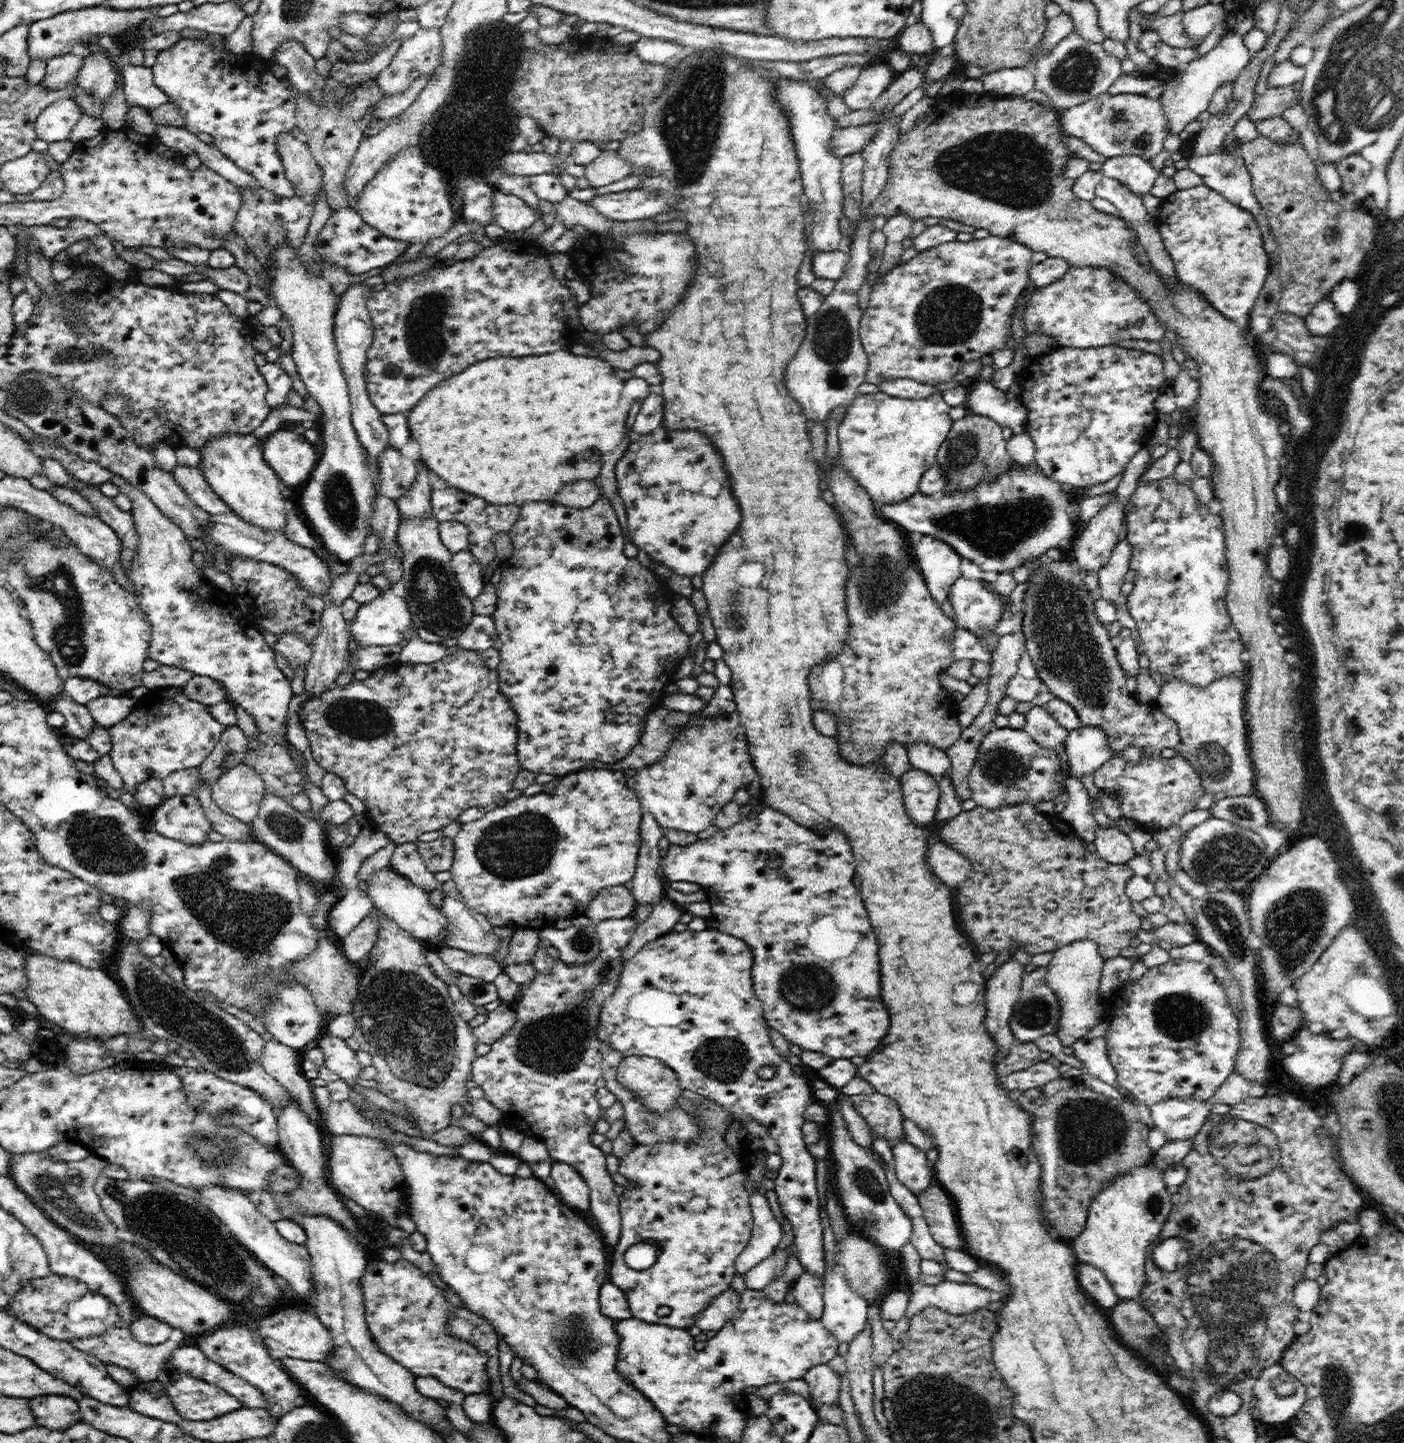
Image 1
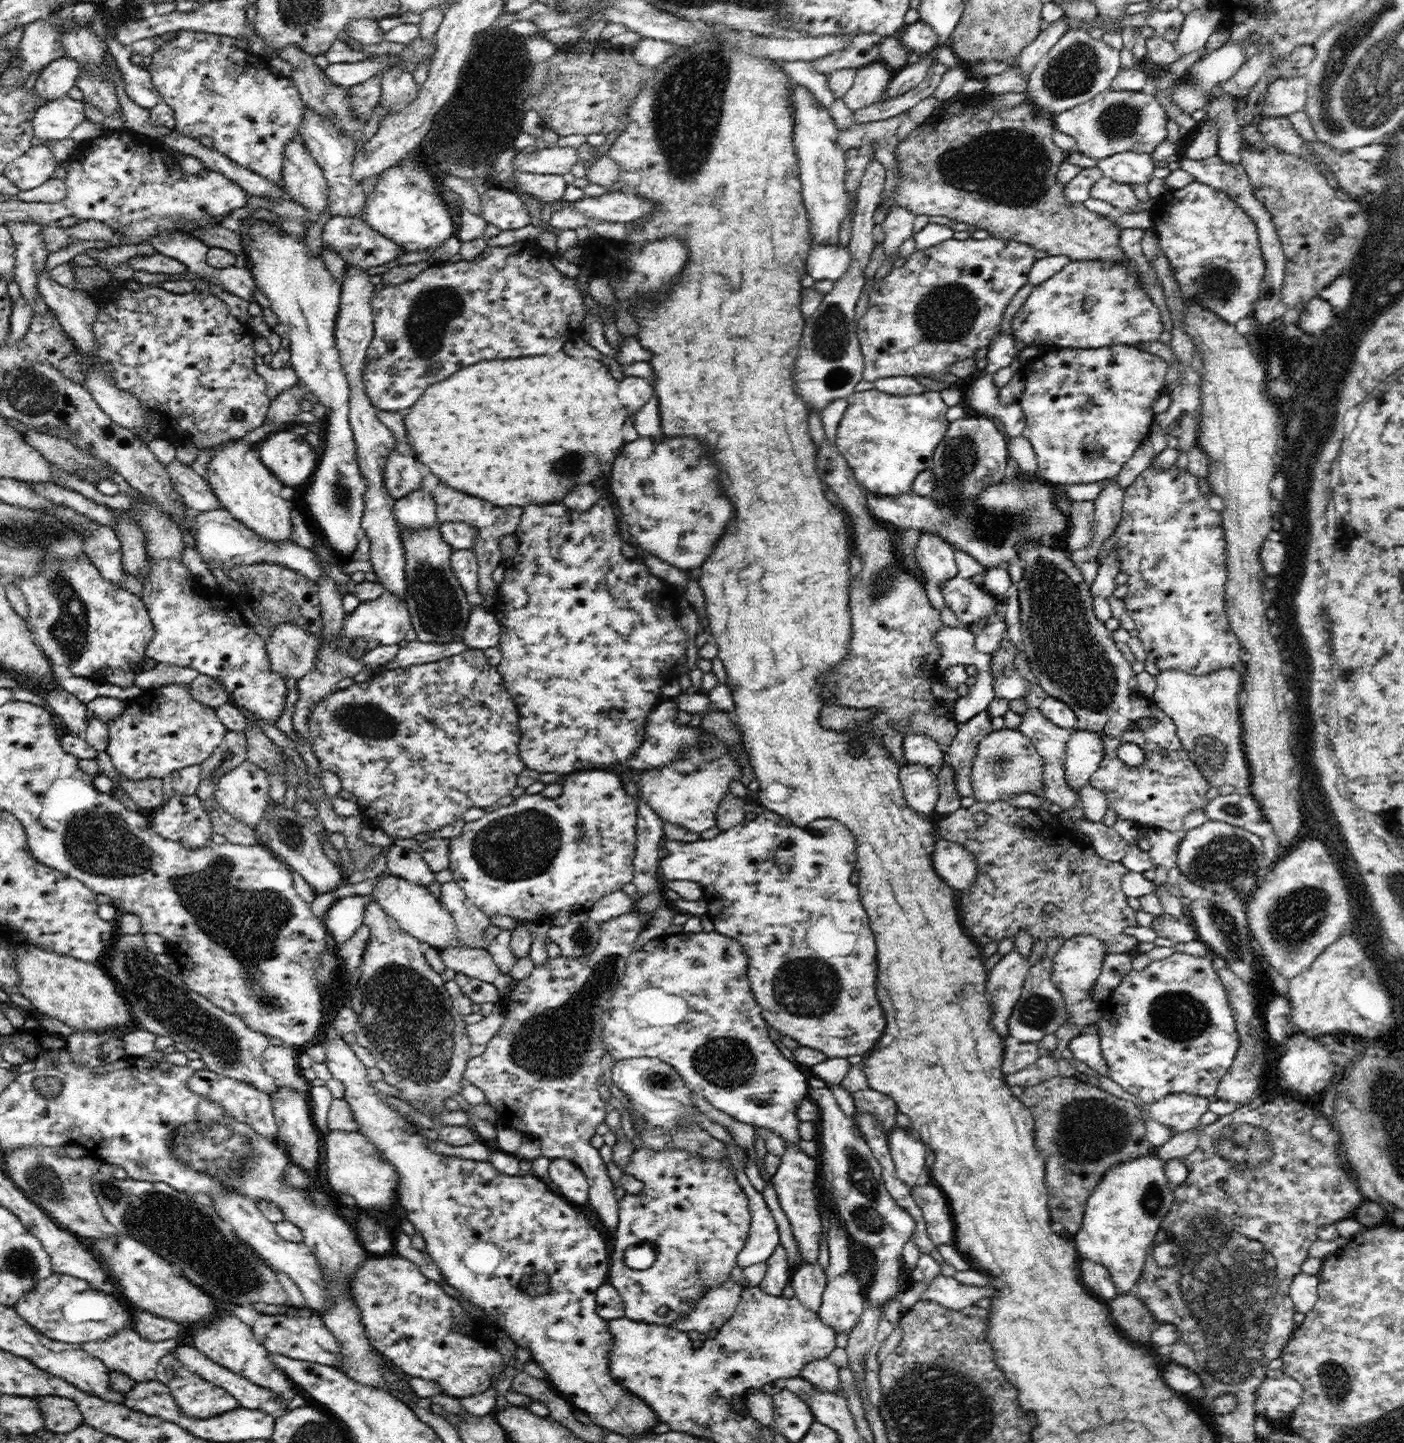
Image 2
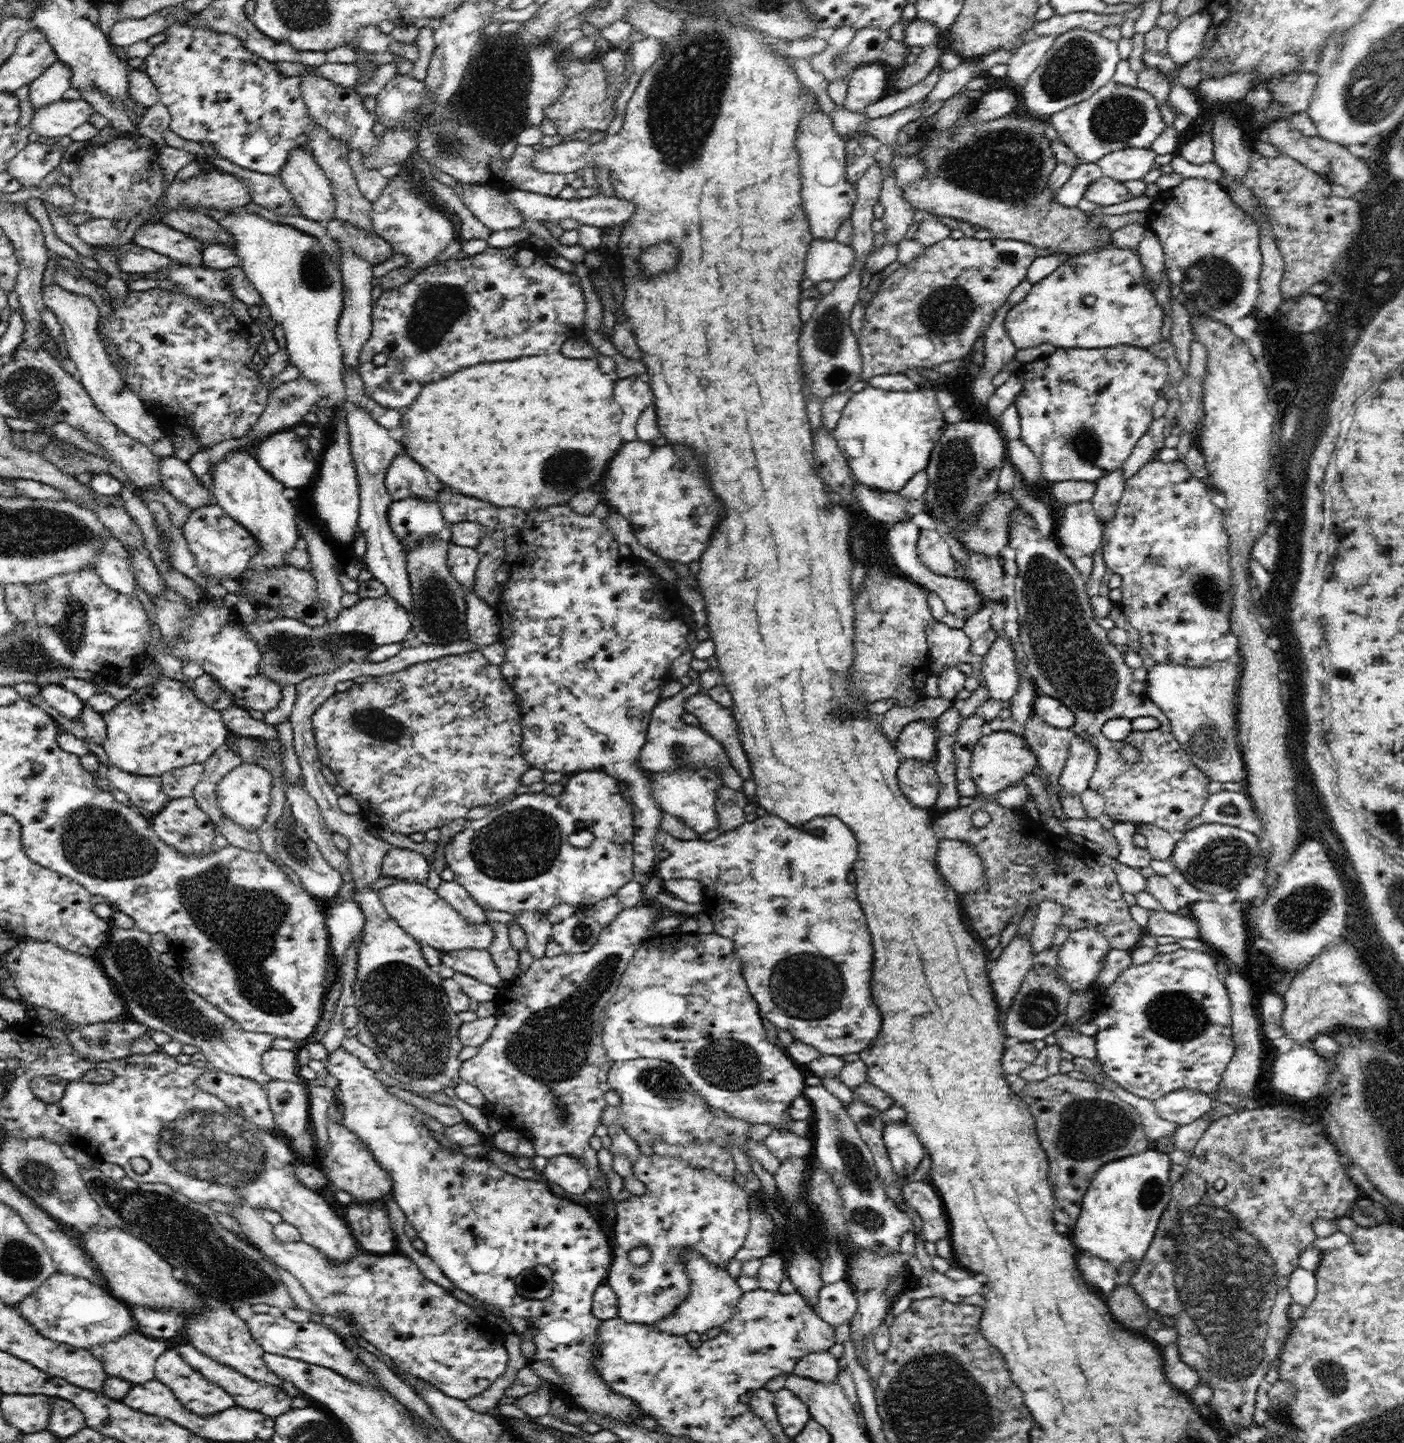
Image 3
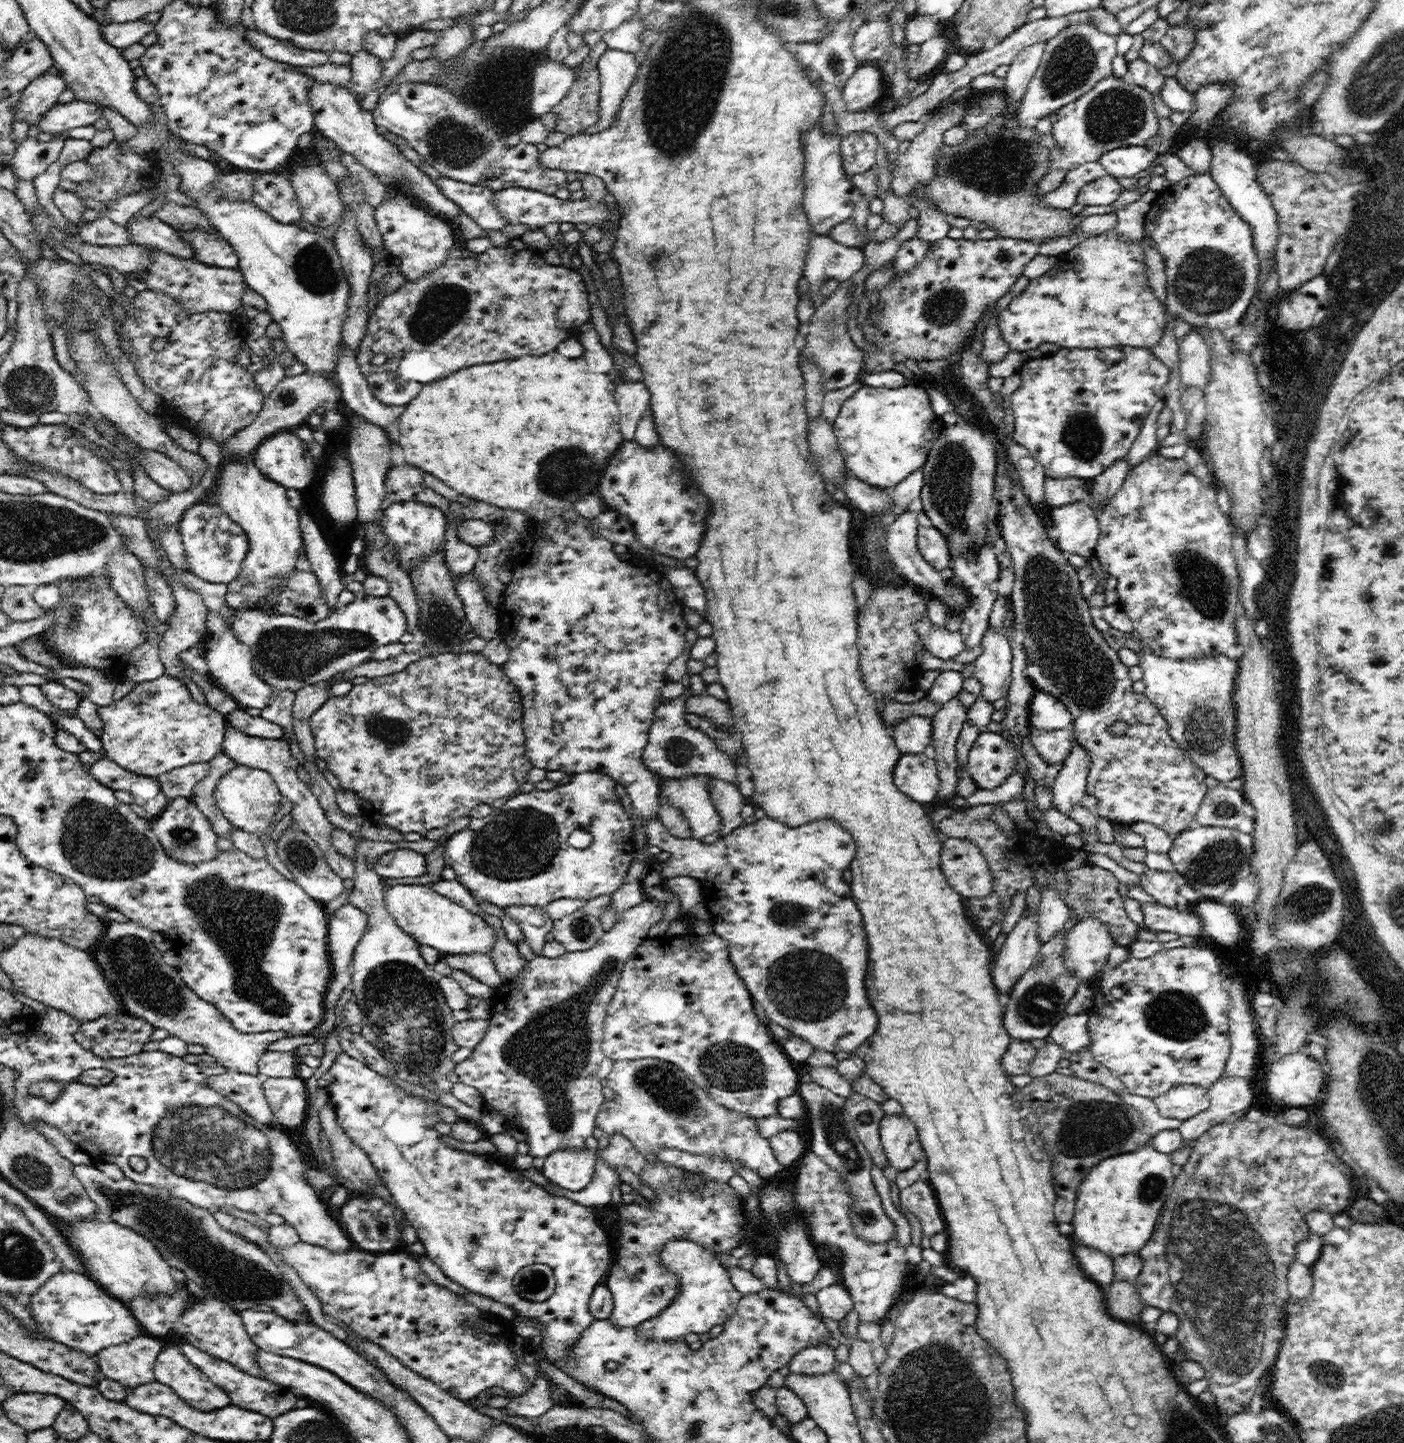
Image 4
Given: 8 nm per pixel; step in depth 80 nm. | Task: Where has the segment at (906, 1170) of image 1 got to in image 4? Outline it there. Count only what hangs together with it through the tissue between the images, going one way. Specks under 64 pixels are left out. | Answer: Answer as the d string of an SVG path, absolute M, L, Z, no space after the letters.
M905 1114L885 1116L881 1122L880 1136L889 1165L894 1166L894 1170L910 1170L918 1160L924 1158L916 1125Z

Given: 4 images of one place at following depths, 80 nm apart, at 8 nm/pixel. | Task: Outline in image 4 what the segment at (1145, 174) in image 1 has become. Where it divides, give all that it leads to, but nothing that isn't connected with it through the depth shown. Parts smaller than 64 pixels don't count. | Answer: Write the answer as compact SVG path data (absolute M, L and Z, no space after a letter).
M1127 146L1114 149L1100 158L1099 163L1104 167L1106 175L1121 178L1136 176L1138 172L1146 170L1152 163L1157 163L1160 154L1147 146Z

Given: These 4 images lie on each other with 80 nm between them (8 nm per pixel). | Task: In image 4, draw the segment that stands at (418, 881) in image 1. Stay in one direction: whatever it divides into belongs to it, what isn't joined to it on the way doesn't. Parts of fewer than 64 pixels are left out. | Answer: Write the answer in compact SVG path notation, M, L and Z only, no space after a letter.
M396 848L383 856L378 871L383 879L424 876L427 874L425 855L413 849Z

